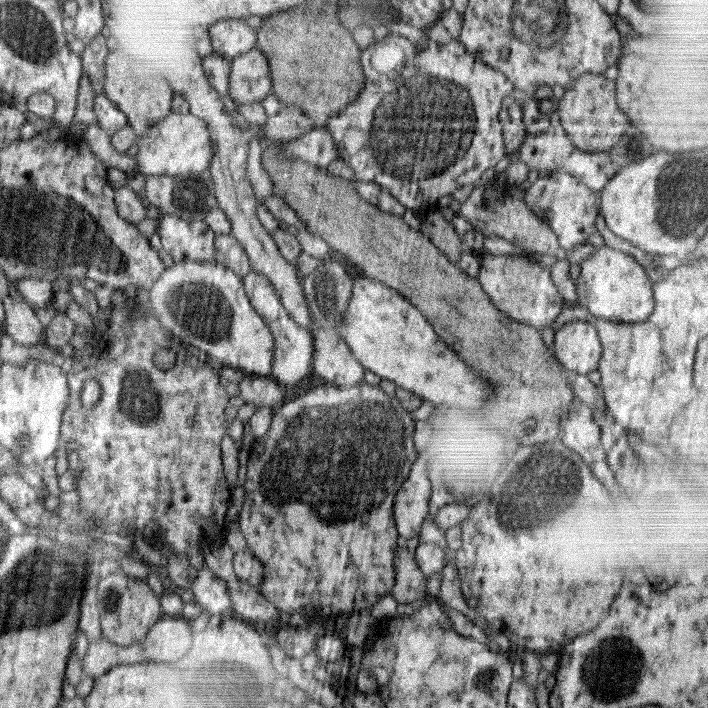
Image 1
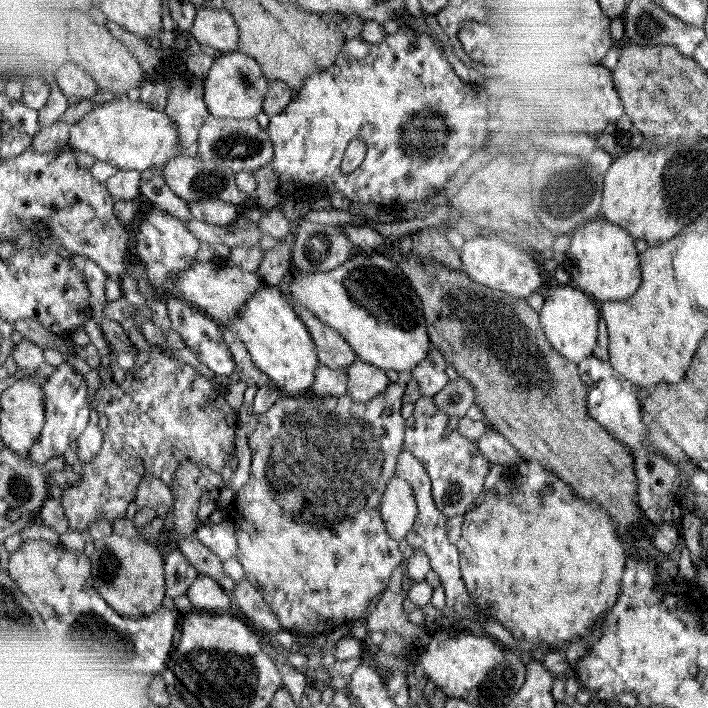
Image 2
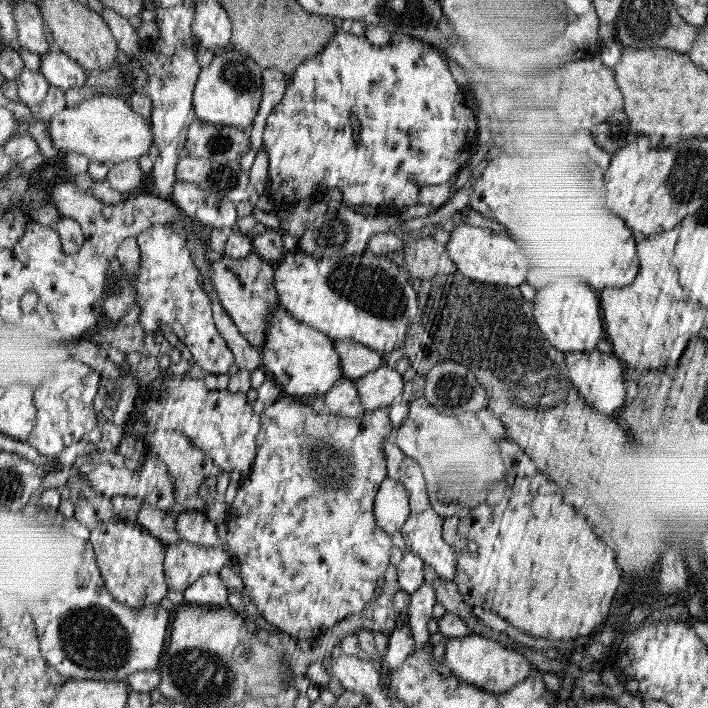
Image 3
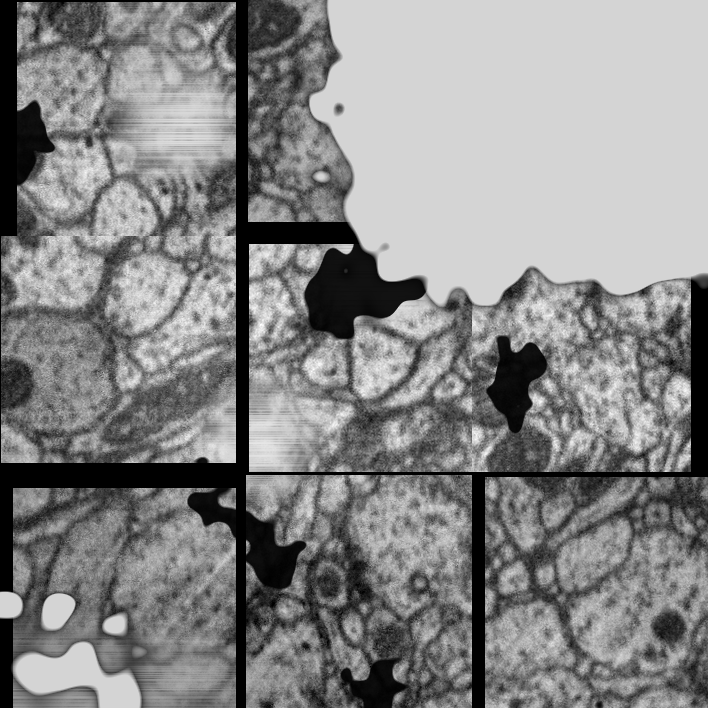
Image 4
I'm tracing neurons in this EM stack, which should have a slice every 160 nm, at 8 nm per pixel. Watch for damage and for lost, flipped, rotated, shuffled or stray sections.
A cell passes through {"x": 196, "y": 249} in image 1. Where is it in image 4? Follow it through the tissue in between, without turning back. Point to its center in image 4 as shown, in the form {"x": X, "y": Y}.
{"x": 528, "y": 308}

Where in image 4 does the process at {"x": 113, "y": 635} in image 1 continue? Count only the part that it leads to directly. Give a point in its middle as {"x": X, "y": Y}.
{"x": 581, "y": 564}

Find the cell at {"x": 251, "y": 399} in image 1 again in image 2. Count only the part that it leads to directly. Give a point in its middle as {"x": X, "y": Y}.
{"x": 244, "y": 368}

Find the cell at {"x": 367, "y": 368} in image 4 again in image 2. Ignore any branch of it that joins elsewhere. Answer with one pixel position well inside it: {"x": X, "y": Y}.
{"x": 280, "y": 347}

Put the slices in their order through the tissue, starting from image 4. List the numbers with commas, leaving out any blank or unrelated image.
4, 3, 2, 1

